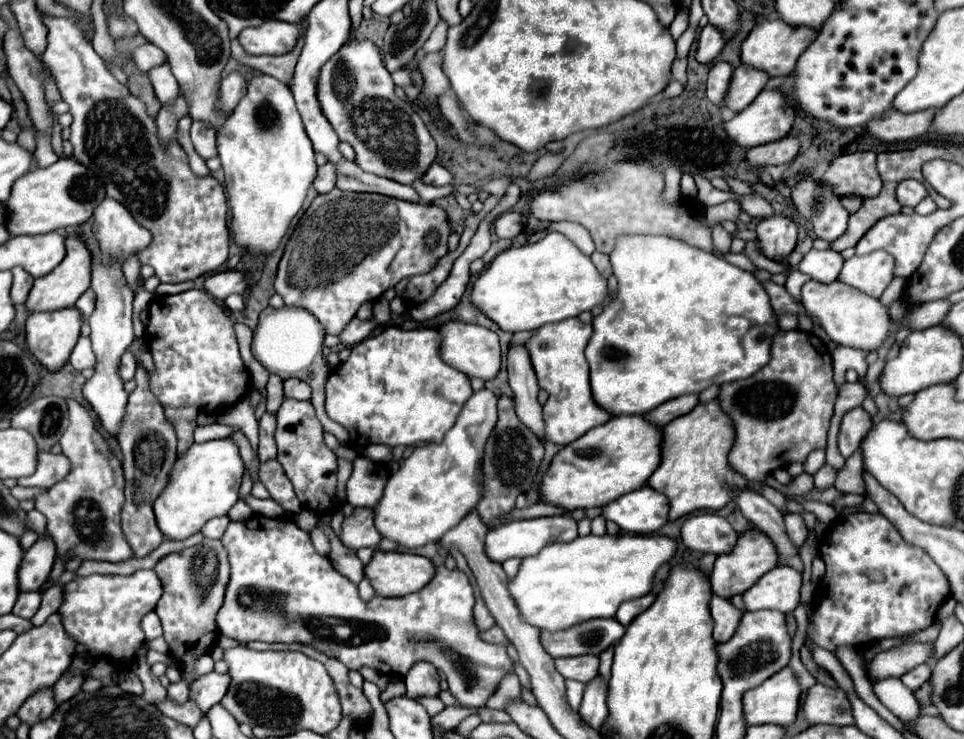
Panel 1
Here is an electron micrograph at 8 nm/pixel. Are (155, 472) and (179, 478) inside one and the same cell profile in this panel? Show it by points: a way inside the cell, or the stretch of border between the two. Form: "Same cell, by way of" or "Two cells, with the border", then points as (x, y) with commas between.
Two cells, with the border (164, 539), (163, 533), (157, 526), (153, 504), (159, 497), (159, 494), (165, 489), (172, 465), (175, 463), (178, 455)

